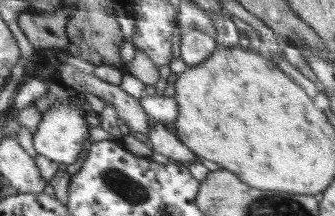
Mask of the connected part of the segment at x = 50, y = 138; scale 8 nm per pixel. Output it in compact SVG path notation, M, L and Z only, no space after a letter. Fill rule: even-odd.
M80 101L54 104L43 113L42 119L33 133L34 149L52 161L70 165L74 163L85 148L89 148L90 124L86 121L86 109ZM78 102L79 104L76 104Z

